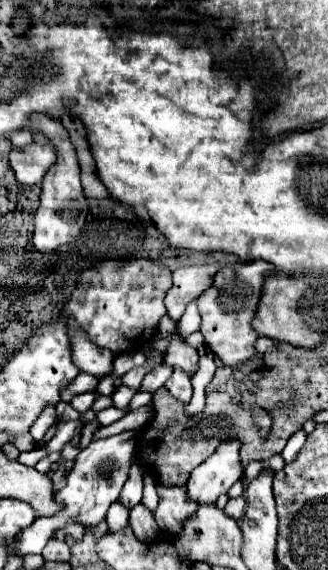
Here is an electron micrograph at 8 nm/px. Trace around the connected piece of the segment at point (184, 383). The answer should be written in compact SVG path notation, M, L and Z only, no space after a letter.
M172 367L172 375L170 379L164 383L164 387L182 403L188 403L190 397L192 397L192 385L190 385L190 377L180 371L180 367Z

